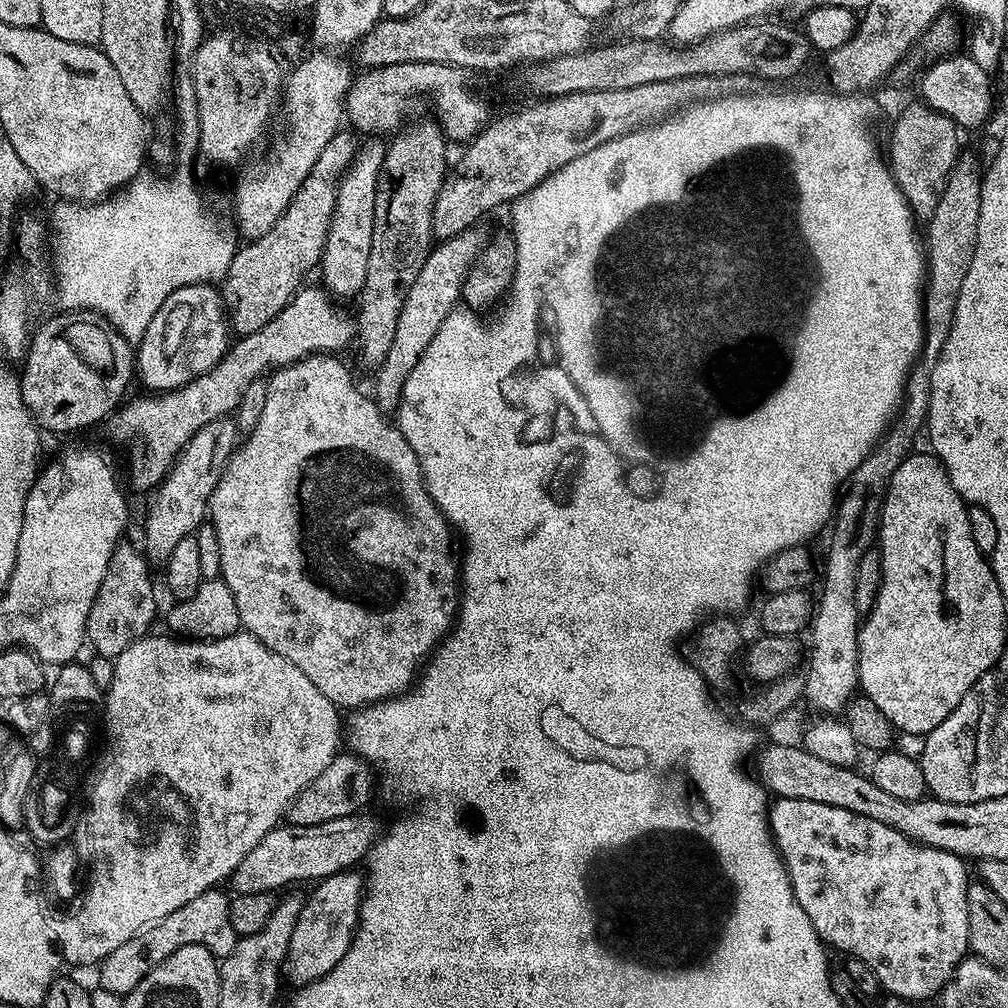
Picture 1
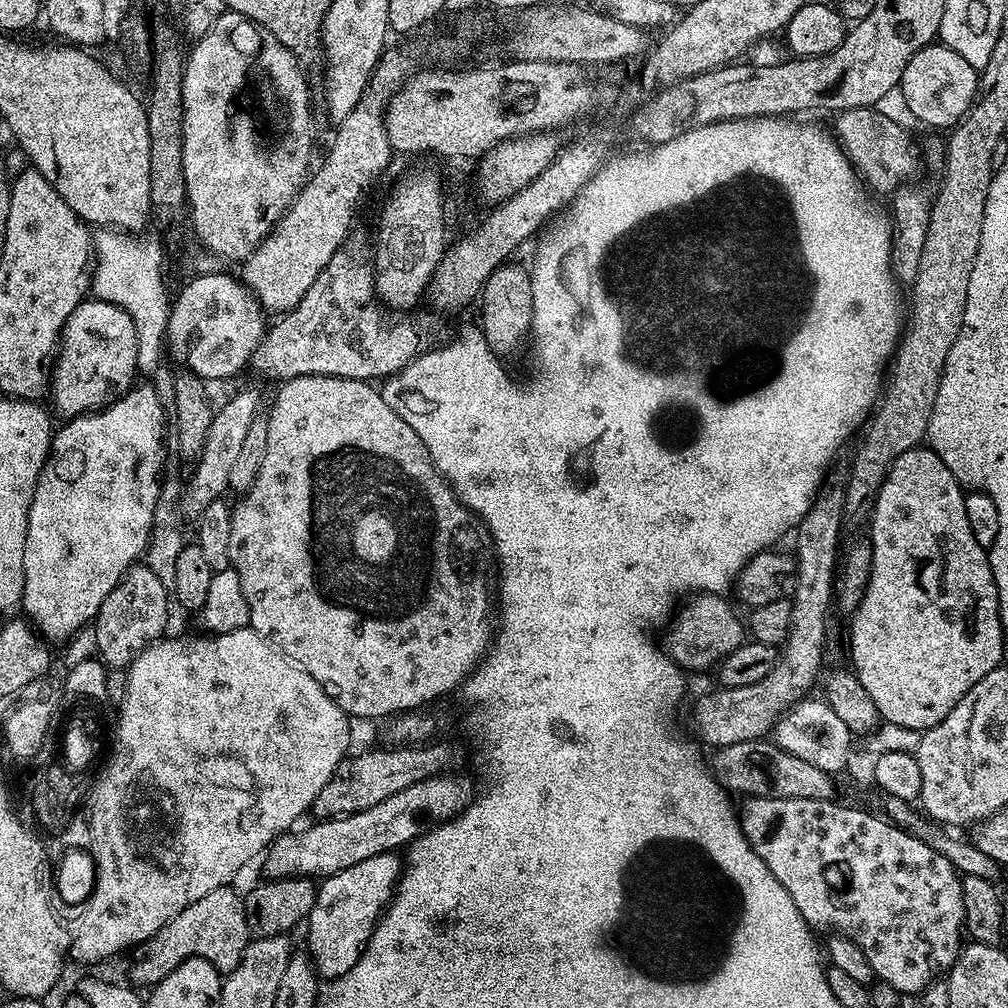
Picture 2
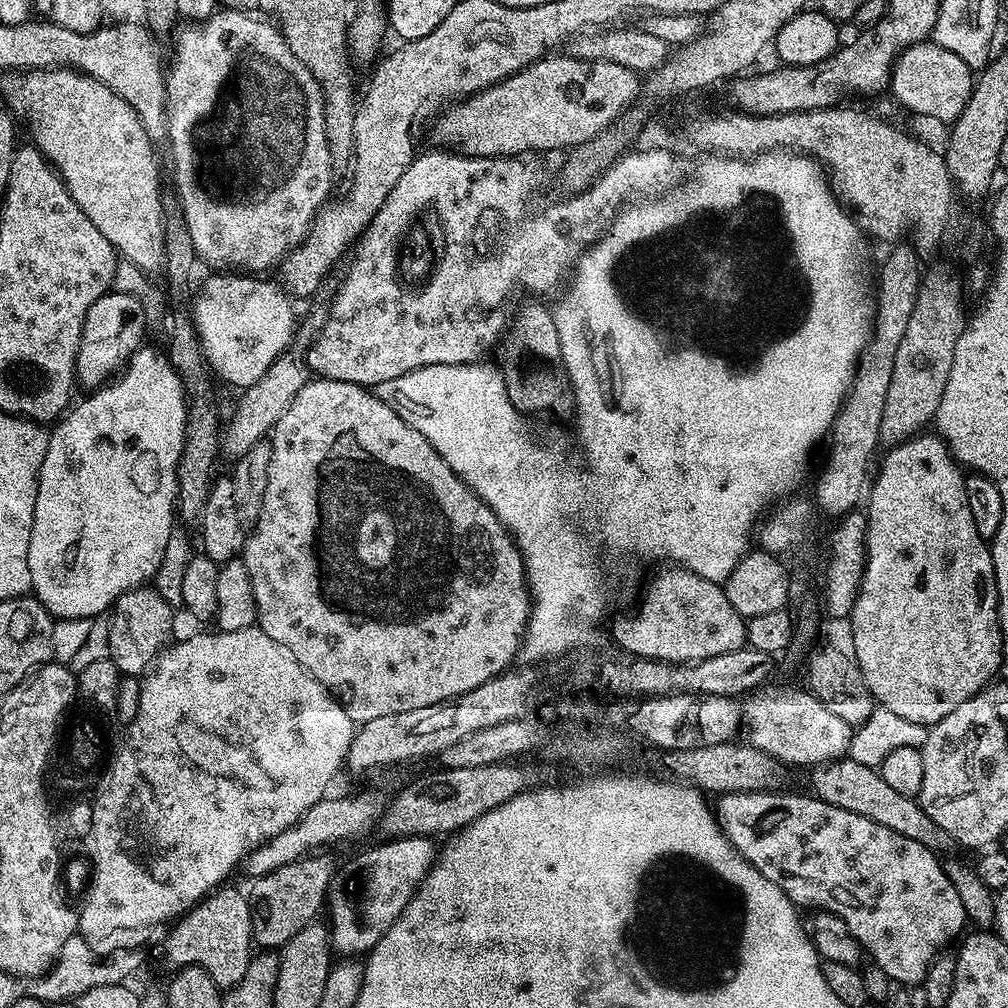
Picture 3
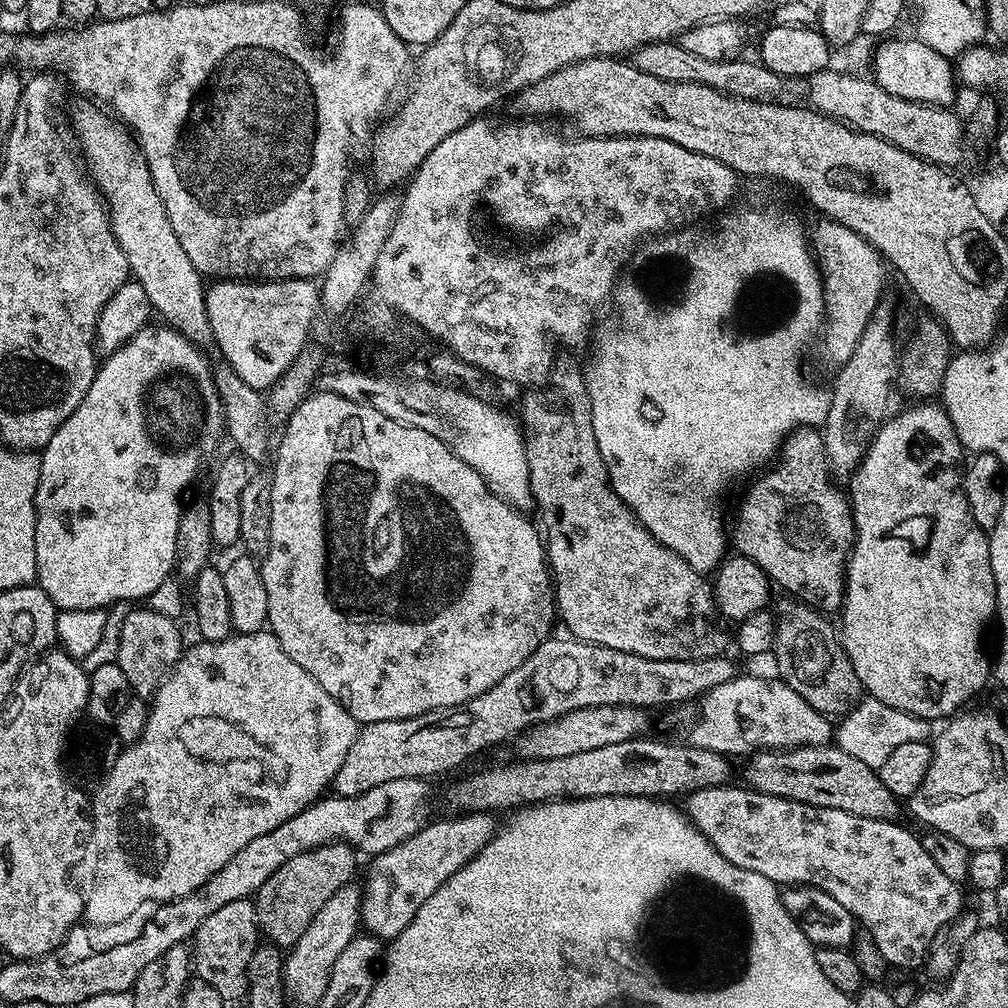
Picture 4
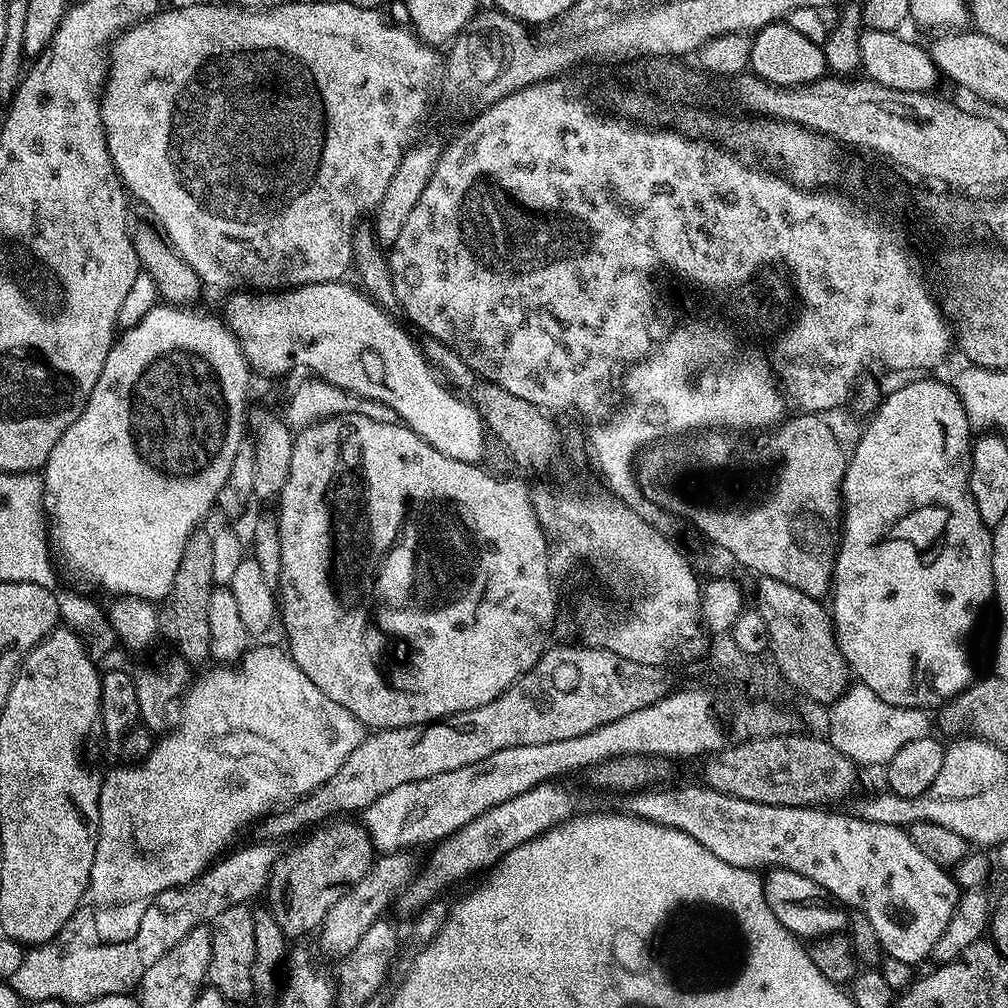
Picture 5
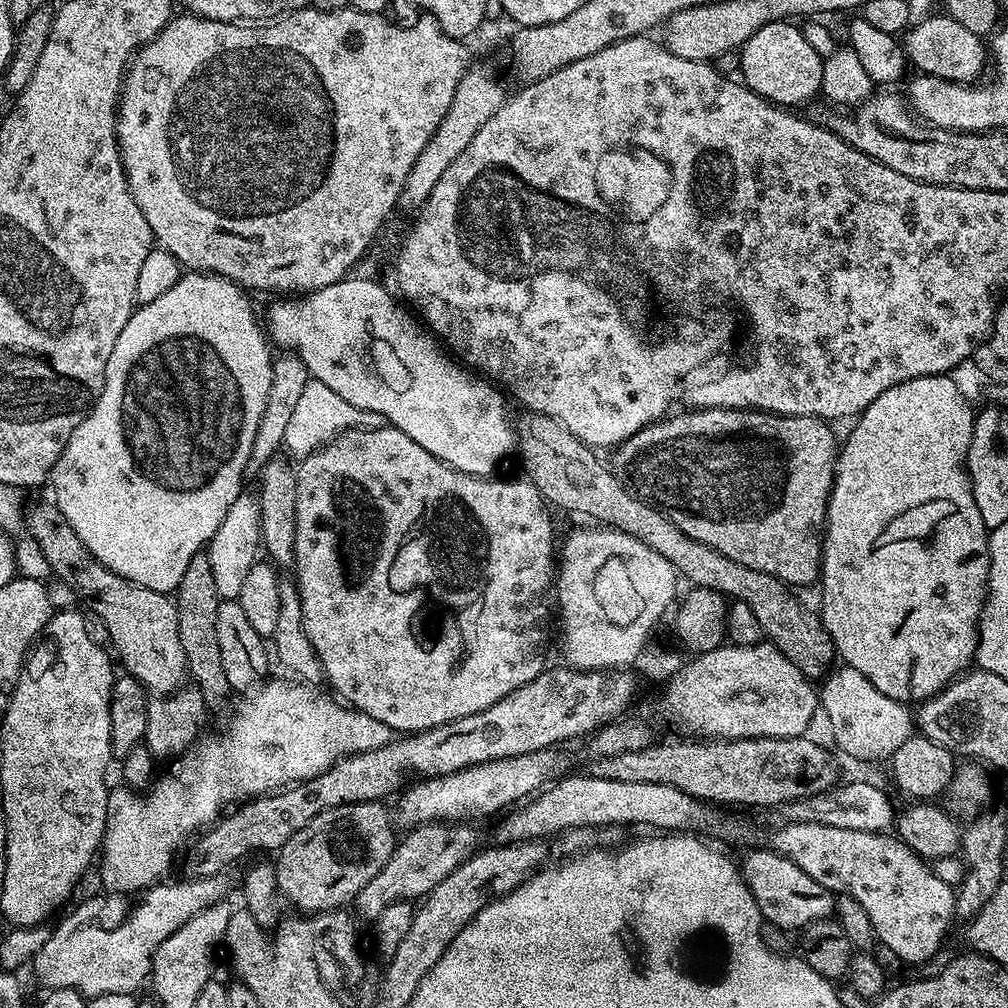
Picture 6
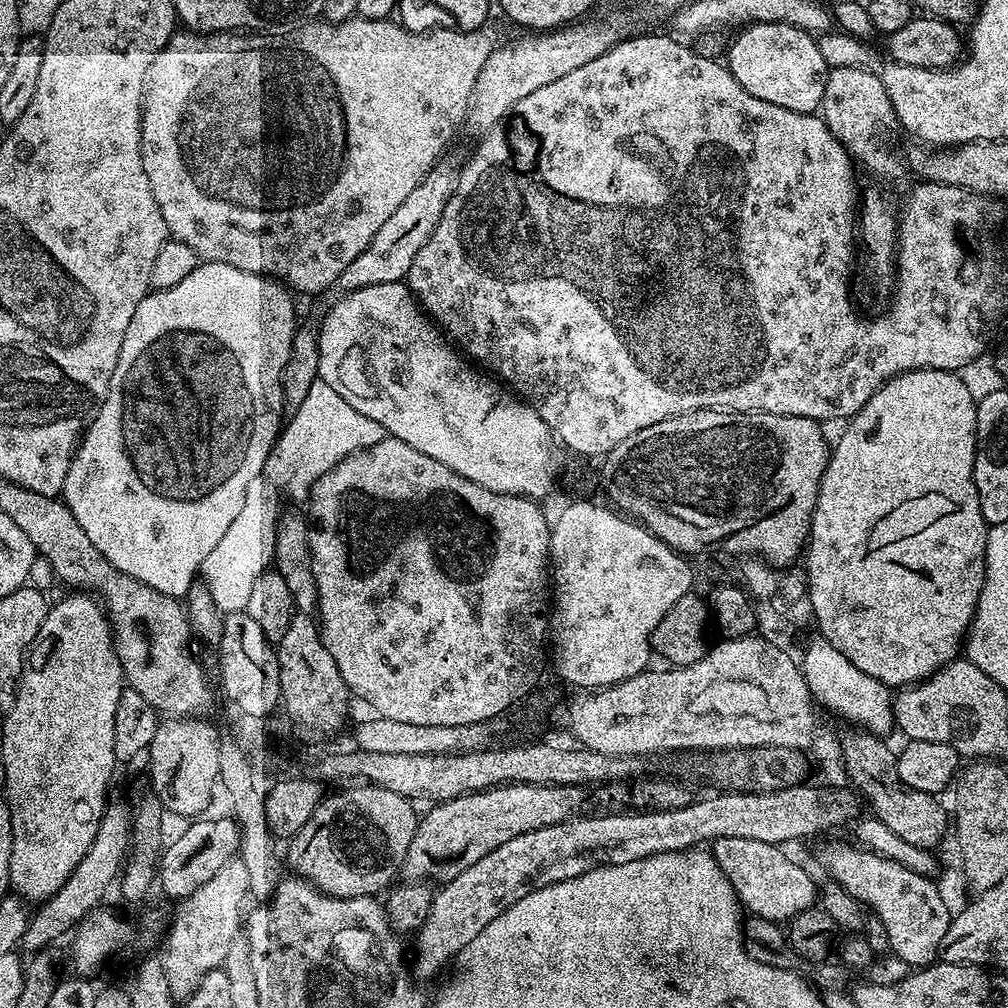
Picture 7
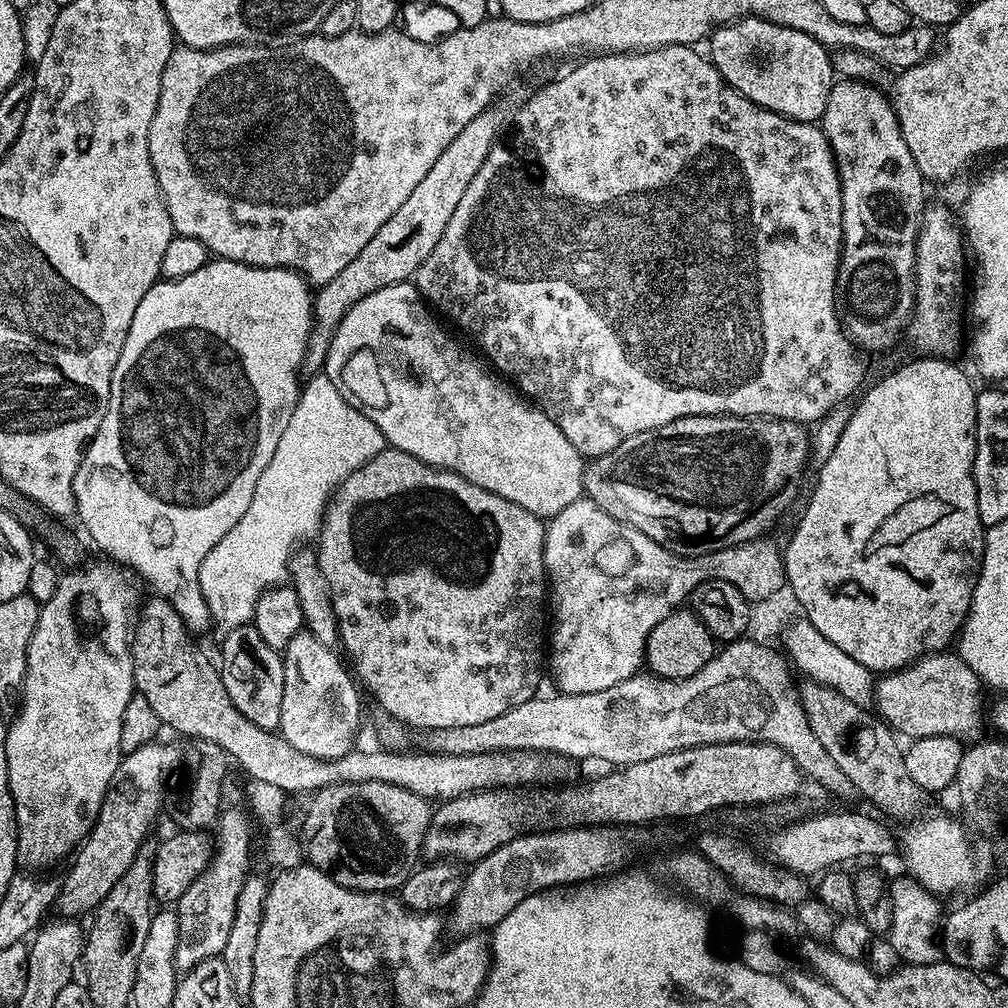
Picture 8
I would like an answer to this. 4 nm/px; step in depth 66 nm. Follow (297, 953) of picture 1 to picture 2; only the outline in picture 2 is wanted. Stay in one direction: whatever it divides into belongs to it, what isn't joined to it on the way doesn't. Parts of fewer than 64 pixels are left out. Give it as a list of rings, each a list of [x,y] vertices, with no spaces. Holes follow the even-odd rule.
[[[383,852],[374,858],[366,858],[366,862],[354,862],[354,866],[346,866],[346,870],[338,870],[338,874],[330,874],[319,881],[316,901],[306,921],[306,929],[308,928],[306,951],[316,966],[317,977],[325,981],[337,980],[358,962],[364,947],[370,942],[382,910],[392,902],[397,883],[402,875],[402,860],[398,857],[396,852]]]

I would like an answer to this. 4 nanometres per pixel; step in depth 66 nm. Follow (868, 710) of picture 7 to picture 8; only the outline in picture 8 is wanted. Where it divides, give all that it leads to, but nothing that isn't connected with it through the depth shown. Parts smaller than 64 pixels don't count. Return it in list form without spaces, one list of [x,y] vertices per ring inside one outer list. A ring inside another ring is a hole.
[[[807,618],[791,621],[783,631],[783,642],[785,648],[783,651],[786,653],[787,659],[794,665],[797,673],[799,673],[798,671],[803,673],[803,677],[816,680],[822,686],[836,690],[843,697],[850,699],[851,702],[863,706],[873,699],[874,673],[866,666],[862,666],[862,662],[850,658],[850,654],[846,654],[840,647],[834,646],[834,642],[830,642],[830,638],[818,634],[818,630],[814,630],[814,626]]]

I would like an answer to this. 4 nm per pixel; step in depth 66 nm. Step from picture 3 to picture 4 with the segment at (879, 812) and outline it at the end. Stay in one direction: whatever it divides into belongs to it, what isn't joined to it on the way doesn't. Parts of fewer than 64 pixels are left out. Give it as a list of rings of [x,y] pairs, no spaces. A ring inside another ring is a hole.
[[[836,744],[823,746],[802,746],[801,748],[781,748],[779,750],[761,750],[747,757],[748,765],[744,768],[743,783],[762,794],[774,794],[778,798],[790,798],[794,802],[802,802],[824,809],[845,810],[858,817],[878,818],[879,820],[896,820],[902,812],[899,799],[890,794],[890,790],[882,784],[879,773],[861,760],[844,752]]]

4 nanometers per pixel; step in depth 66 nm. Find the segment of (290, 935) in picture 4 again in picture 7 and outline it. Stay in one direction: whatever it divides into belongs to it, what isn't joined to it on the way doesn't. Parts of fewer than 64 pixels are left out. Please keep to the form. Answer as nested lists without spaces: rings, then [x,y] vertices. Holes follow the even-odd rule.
[[[367,782],[345,788],[348,788],[345,792],[336,792],[333,796],[332,793],[325,795],[320,805],[314,810],[314,814],[310,814],[310,822],[306,822],[306,826],[302,826],[302,830],[298,830],[298,834],[291,837],[289,844],[292,845],[288,848],[288,856],[286,852],[286,864],[289,869],[293,868],[291,871],[297,877],[308,880],[327,896],[375,897],[393,883],[391,880],[396,875],[398,877],[401,875],[406,854],[410,850],[410,842],[414,842],[418,823],[417,805],[402,794],[394,794],[394,790],[378,788],[375,784]]]

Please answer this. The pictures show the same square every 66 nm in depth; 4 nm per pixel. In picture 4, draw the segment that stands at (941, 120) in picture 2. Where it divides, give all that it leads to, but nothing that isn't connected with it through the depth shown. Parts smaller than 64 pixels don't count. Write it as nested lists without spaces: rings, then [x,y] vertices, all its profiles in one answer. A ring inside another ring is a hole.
[[[888,38],[876,48],[876,57],[872,60],[874,79],[886,94],[894,94],[898,98],[913,100],[919,104],[934,104],[937,106],[955,105],[958,77],[954,71],[954,64],[949,57],[938,54],[926,42],[909,38],[896,40]]]

